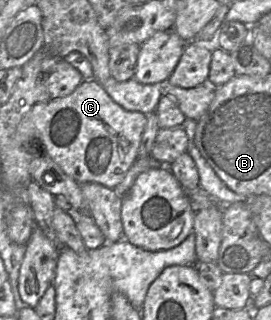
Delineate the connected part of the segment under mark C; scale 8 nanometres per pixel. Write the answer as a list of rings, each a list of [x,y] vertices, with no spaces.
[[[87,79],[65,97],[33,105],[19,123],[16,135],[24,147],[38,142],[44,152],[79,184],[94,182],[113,189],[137,159],[146,123],[147,116],[144,113],[125,110],[113,101],[101,84],[94,79]]]

